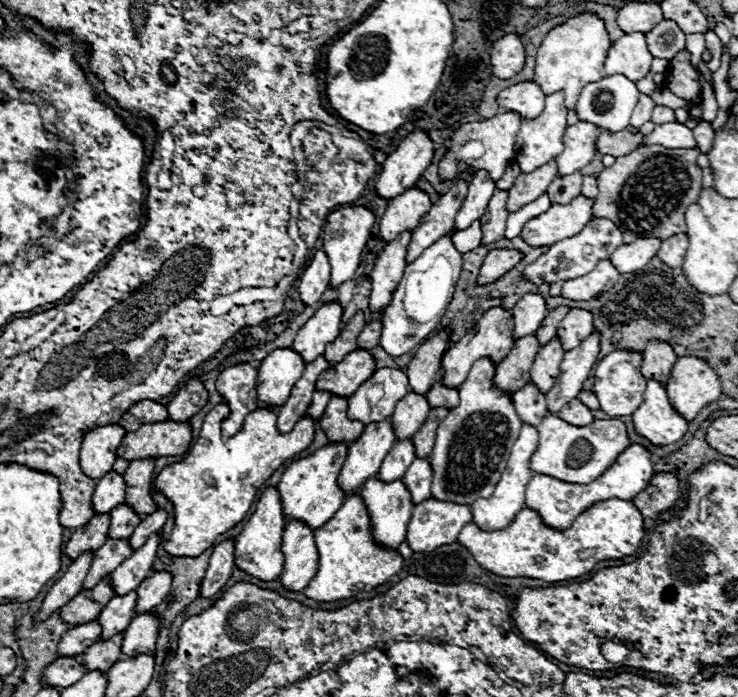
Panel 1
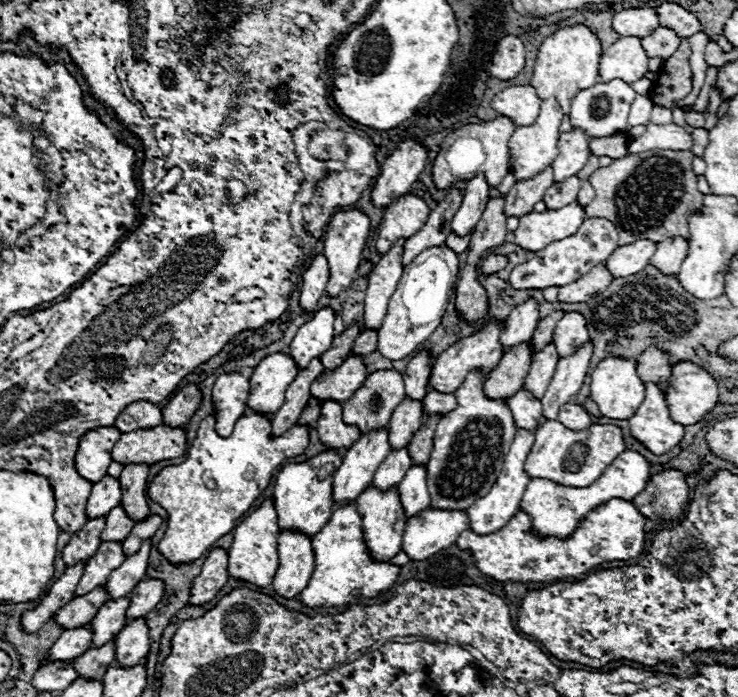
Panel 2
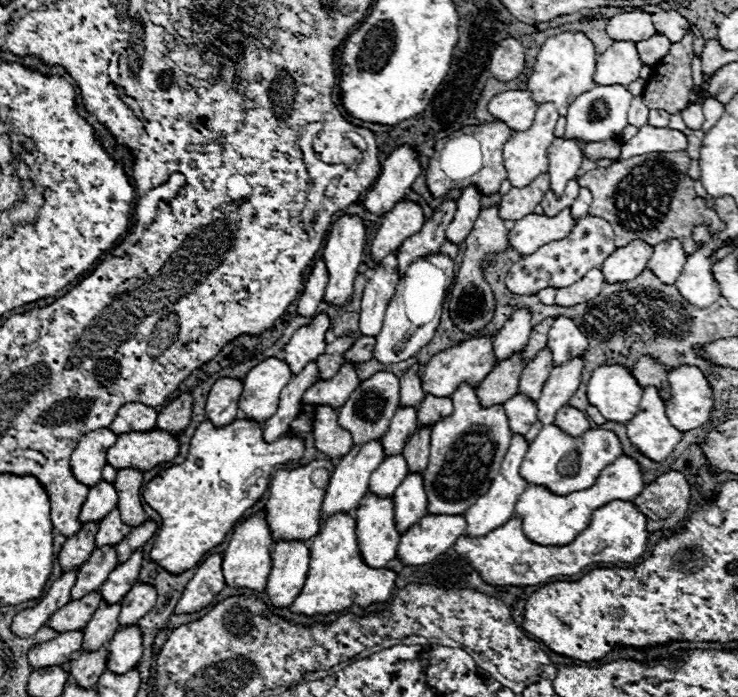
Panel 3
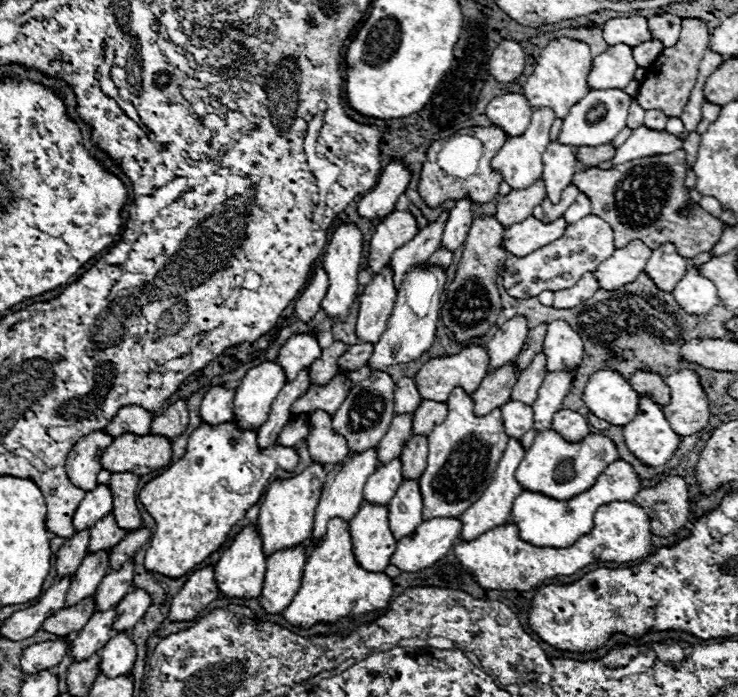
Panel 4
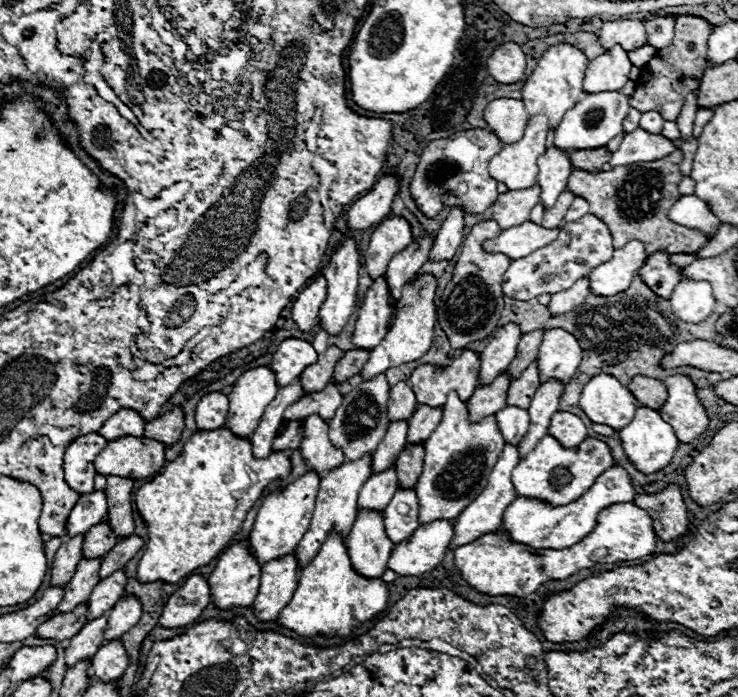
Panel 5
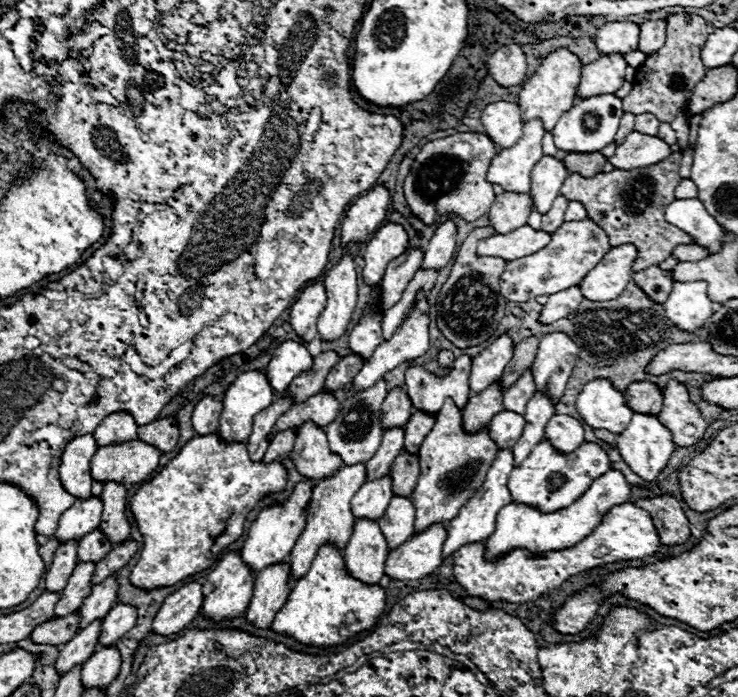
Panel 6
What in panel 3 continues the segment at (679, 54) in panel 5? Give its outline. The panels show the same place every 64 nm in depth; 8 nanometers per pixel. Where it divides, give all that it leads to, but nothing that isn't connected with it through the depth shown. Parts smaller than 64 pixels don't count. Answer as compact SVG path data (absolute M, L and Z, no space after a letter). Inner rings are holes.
M692 28L692 32L688 32L680 42L672 44L668 56L664 56L662 60L656 62L656 66L652 66L652 76L648 78L644 94L642 94L644 104L650 110L660 108L660 110L666 110L666 112L674 114L674 112L682 112L688 106L688 94L692 90L690 64L692 64L692 58L694 58L694 50L692 50L694 34L696 34L696 28Z

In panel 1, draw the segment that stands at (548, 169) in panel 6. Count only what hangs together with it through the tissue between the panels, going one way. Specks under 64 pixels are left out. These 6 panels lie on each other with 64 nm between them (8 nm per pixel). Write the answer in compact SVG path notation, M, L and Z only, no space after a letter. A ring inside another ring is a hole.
M580 120L574 126L568 126L564 136L564 152L556 158L558 174L566 176L590 164L596 154L598 136L600 128L590 122Z

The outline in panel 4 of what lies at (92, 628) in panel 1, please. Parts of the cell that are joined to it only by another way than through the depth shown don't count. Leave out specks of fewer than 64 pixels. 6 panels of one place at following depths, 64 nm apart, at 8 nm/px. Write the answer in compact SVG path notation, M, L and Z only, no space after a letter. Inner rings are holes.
M64 636L52 642L42 642L26 648L26 652L22 652L24 674L34 674L38 670L48 670L60 664L62 658L70 652L68 642L72 642L72 636Z

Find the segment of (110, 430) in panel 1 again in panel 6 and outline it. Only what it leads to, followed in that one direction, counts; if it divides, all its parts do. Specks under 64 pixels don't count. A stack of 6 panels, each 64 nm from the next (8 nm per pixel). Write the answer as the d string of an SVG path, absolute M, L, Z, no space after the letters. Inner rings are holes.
M94 434L76 436L64 448L64 456L60 462L60 480L62 486L76 498L92 494L90 460L98 448L100 446Z

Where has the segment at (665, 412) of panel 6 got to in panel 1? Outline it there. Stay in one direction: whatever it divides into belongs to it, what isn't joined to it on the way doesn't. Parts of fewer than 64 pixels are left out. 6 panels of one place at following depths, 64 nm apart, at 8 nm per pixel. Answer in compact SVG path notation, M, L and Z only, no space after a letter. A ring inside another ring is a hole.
M680 356L666 382L670 402L686 420L692 420L706 404L722 396L718 374L696 356Z

